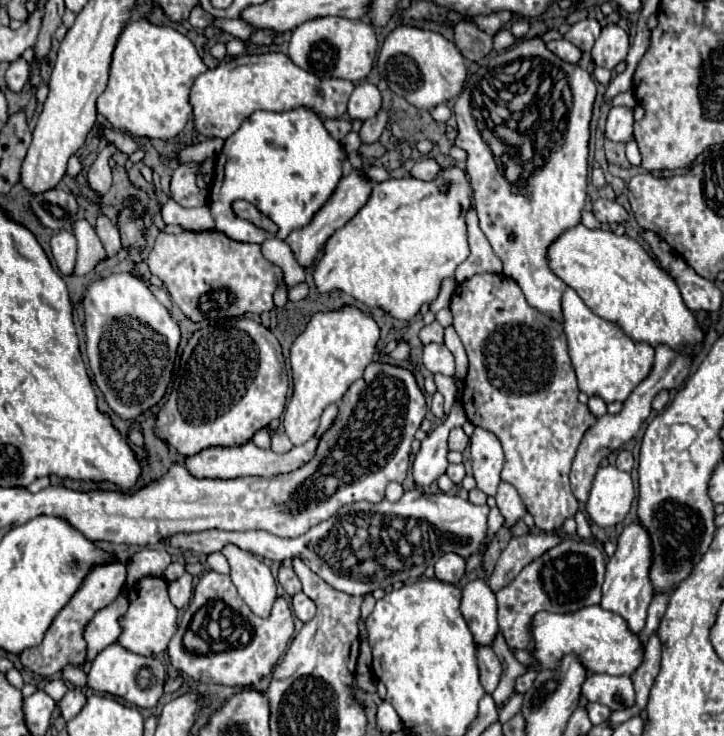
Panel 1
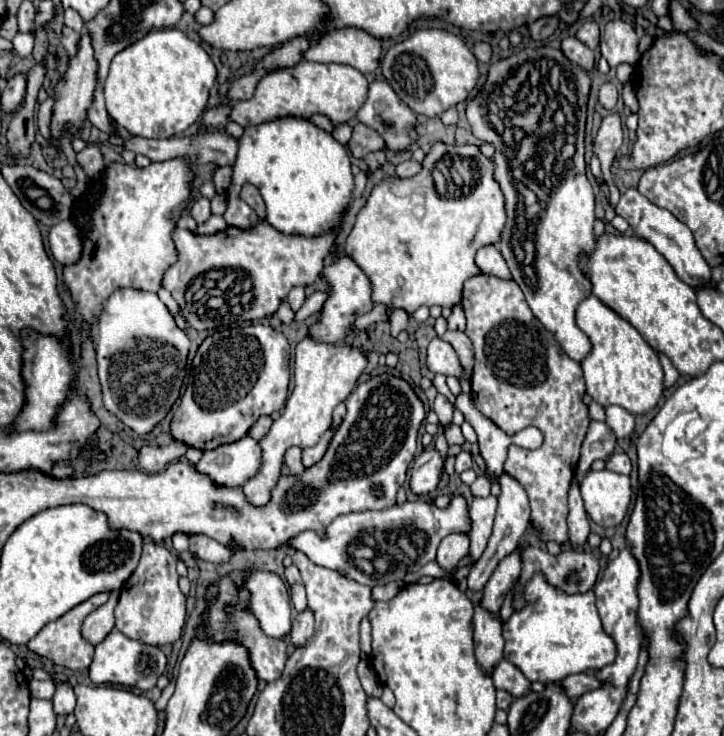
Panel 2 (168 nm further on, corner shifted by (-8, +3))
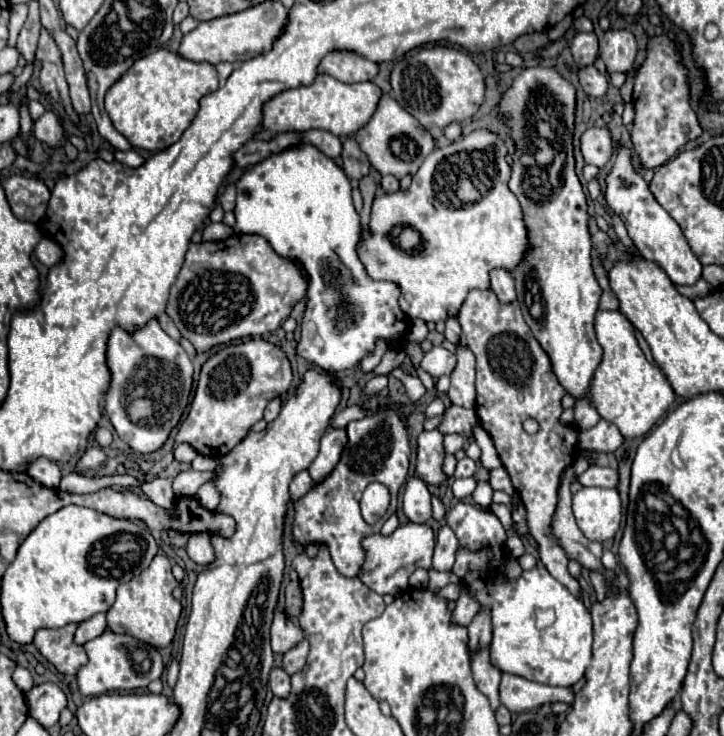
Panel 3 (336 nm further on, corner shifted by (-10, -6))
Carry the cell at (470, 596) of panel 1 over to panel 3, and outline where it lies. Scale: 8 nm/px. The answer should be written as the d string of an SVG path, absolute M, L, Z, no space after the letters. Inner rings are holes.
M484 649L472 657L472 675L476 687L490 699L492 709L500 707L498 699L498 685L500 685L500 671L490 663L490 651Z

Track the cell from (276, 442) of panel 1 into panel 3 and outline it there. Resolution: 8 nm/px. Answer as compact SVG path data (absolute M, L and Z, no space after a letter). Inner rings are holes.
M308 471L298 473L298 475L292 479L292 483L290 483L290 495L292 495L292 501L302 499L312 487L314 487L314 481L312 481L312 477L308 475Z

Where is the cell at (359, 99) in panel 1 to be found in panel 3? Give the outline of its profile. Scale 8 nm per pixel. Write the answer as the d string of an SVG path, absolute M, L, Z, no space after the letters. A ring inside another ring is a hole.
M384 95L378 103L378 109L376 113L372 115L372 119L368 121L366 127L362 127L358 133L356 133L356 143L360 145L360 149L368 155L368 161L370 161L370 167L376 169L380 175L394 175L396 179L402 179L406 175L414 175L418 171L418 167L422 165L422 161L432 153L434 149L434 139L430 135L430 131L426 127L422 127L406 109L402 109L392 97ZM408 139L414 139L416 145L418 145L418 155L410 161L404 161L402 157L398 157L394 151L392 151L392 141L408 141Z

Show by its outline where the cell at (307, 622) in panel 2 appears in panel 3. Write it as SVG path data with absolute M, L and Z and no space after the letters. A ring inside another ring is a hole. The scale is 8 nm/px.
M302 641L298 643L294 649L290 649L284 659L282 659L282 669L288 673L288 675L294 675L298 673L304 663L306 663L306 655L308 655L308 641Z

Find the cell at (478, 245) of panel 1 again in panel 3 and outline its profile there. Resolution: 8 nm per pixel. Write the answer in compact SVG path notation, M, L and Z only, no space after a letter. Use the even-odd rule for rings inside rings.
M494 269L494 273L490 273L490 281L492 281L492 291L496 293L496 297L502 303L512 303L516 301L516 291L514 291L514 279L510 273L506 273L504 269Z

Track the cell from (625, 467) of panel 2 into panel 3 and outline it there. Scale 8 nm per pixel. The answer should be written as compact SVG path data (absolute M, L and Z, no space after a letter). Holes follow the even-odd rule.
M590 465L582 475L576 475L576 481L582 487L616 487L618 485L618 471L610 467Z

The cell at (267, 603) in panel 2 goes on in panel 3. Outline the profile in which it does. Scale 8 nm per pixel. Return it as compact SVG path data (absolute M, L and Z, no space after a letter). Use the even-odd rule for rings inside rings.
M276 609L276 613L274 613L274 623L272 623L270 635L272 635L274 653L286 653L304 639L302 629L298 625L294 625L292 621L288 621L288 617L282 613L282 609Z

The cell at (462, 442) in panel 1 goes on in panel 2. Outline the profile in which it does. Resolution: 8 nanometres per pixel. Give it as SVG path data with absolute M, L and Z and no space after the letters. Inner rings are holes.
M450 424L450 428L446 430L446 440L448 440L448 444L460 444L460 446L466 442L460 426L456 426L456 424Z

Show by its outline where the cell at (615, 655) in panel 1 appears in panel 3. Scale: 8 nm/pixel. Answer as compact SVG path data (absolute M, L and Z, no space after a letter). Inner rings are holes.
M458 501L448 513L446 513L446 523L452 527L452 531L458 537L458 551L456 551L456 561L452 565L452 573L462 579L470 595L480 603L480 607L488 607L492 615L492 643L490 643L490 661L496 669L502 673L514 673L518 677L526 677L528 681L544 683L544 685L554 685L554 687L572 687L576 681L584 677L586 667L590 665L592 657L592 621L590 613L586 611L584 603L576 599L562 583L558 583L554 577L550 577L548 569L544 565L536 565L534 569L522 571L518 579L508 579L502 573L488 571L488 563L492 559L502 559L504 557L504 527L498 521L498 517L490 509L480 509L470 503ZM544 601L544 605L554 607L556 611L556 623L548 629L536 629L536 607L538 603Z

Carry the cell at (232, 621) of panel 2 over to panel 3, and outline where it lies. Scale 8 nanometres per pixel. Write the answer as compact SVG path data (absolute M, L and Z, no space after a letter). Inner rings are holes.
M274 667L270 673L270 689L276 697L284 699L290 695L290 677L282 667Z

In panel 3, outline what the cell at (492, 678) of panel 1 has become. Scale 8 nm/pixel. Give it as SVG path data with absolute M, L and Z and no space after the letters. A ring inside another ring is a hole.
M502 673L502 683L500 683L500 703L512 711L512 713L524 713L534 707L550 705L556 701L572 703L574 693L566 687L550 687L542 683L528 681L518 675Z

